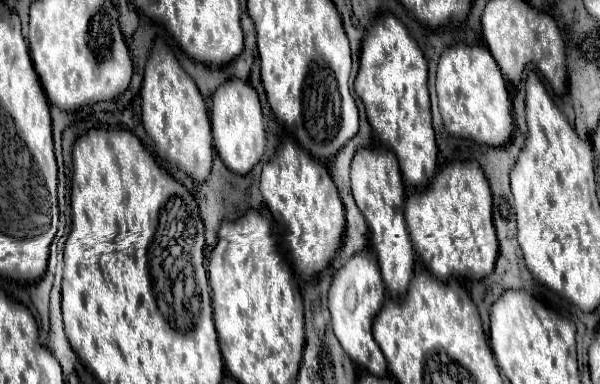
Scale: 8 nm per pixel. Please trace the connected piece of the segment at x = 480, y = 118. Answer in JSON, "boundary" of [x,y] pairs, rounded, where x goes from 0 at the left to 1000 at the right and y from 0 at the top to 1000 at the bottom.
{"boundary":[[[748,120],[732,151],[728,250],[742,339],[798,375],[845,375],[855,344],[852,260],[825,151],[808,120]]]}

